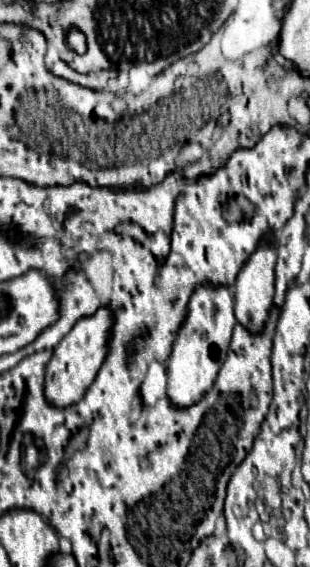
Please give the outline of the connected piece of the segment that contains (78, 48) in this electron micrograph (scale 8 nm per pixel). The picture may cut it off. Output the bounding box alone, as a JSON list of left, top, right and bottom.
[67,28,85,54]

